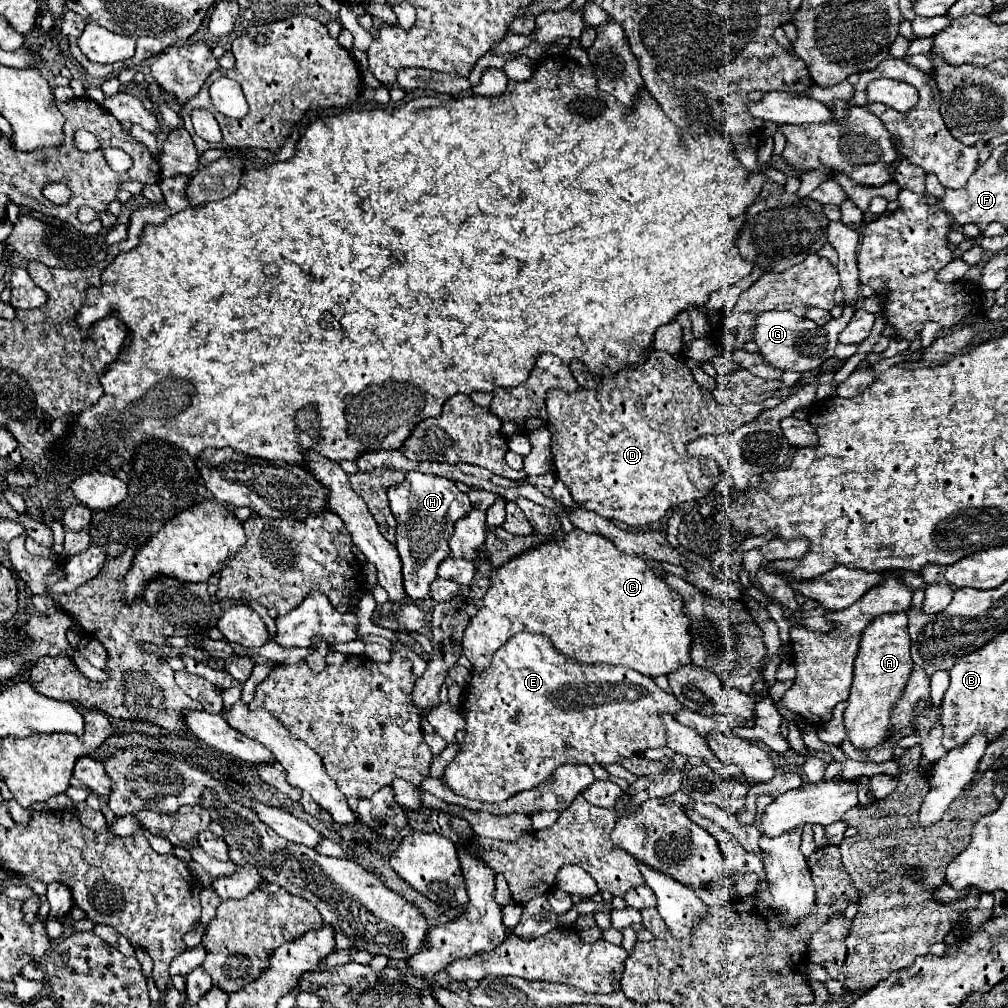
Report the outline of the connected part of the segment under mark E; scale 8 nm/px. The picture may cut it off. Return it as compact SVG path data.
M530 632L514 634L494 654L492 666L486 672L480 676L472 674L464 702L466 738L442 778L458 796L482 802L502 802L516 792L536 788L564 764L608 766L642 754L648 748L664 748L666 732L662 732L662 714L670 712L676 716L684 708L674 694L662 690L652 678L632 668L572 662L546 636Z

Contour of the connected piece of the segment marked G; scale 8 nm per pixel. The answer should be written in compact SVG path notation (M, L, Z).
M846 306L842 316L838 320L830 320L824 326L818 326L816 322L808 318L798 318L792 312L762 312L754 320L754 344L760 348L760 354L768 364L774 364L780 370L796 370L796 372L812 372L818 366L822 366L826 360L834 356L834 348L838 344L838 334L846 328L856 308Z

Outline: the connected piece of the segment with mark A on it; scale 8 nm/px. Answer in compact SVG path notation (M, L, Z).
M904 612L882 614L868 624L862 632L860 650L854 662L854 682L844 710L844 726L848 730L848 740L856 748L874 748L888 740L892 724L892 708L902 696L902 688L912 672L910 658L910 636L908 636L908 616Z

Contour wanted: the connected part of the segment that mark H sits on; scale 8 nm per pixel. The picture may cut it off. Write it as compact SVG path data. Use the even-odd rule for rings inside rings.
M406 472L406 480L402 484L388 488L388 500L398 522L396 548L402 558L406 594L412 600L430 598L430 584L436 578L436 568L446 556L450 556L448 542L454 534L454 524L460 518L466 518L472 510L468 494L458 490L456 482L448 478L422 472Z

